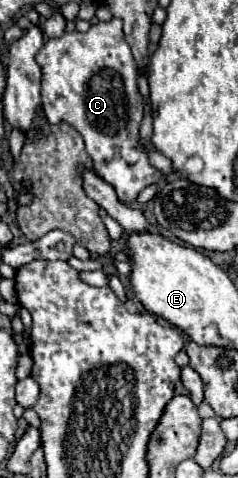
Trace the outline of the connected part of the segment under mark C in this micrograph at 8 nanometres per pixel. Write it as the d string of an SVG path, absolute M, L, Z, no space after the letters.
M112 17L106 23L92 25L86 33L72 31L56 39L48 39L38 51L36 61L42 67L42 107L48 123L70 123L84 137L86 151L94 161L96 173L116 189L122 203L134 203L138 193L144 187L158 183L162 173L152 167L148 151L140 145L138 129L144 117L144 101L138 93L138 69L134 57L130 45L124 41L122 19Z

